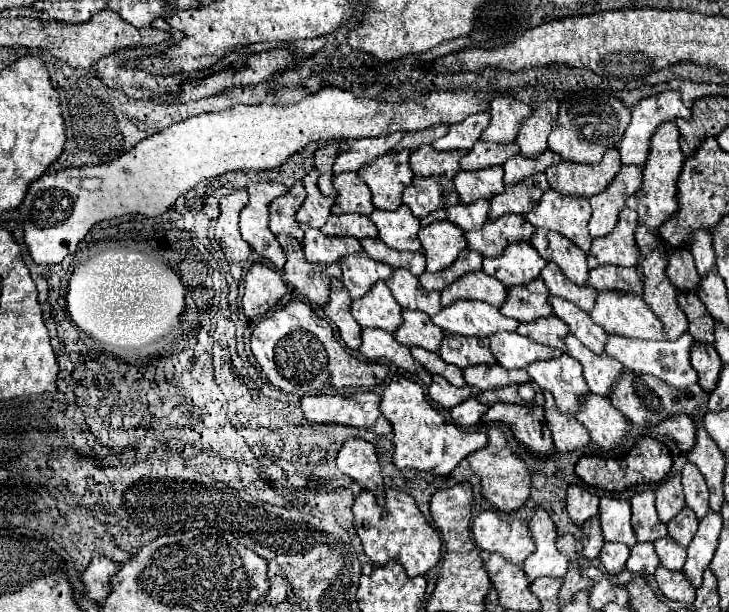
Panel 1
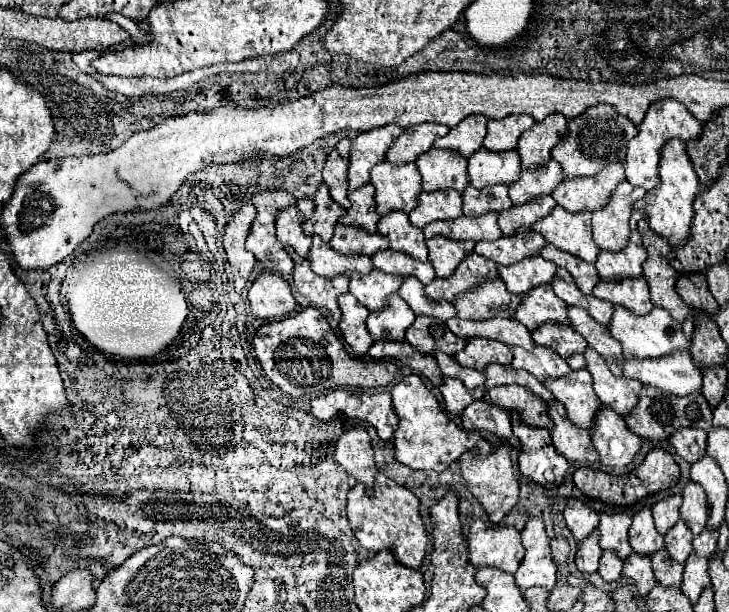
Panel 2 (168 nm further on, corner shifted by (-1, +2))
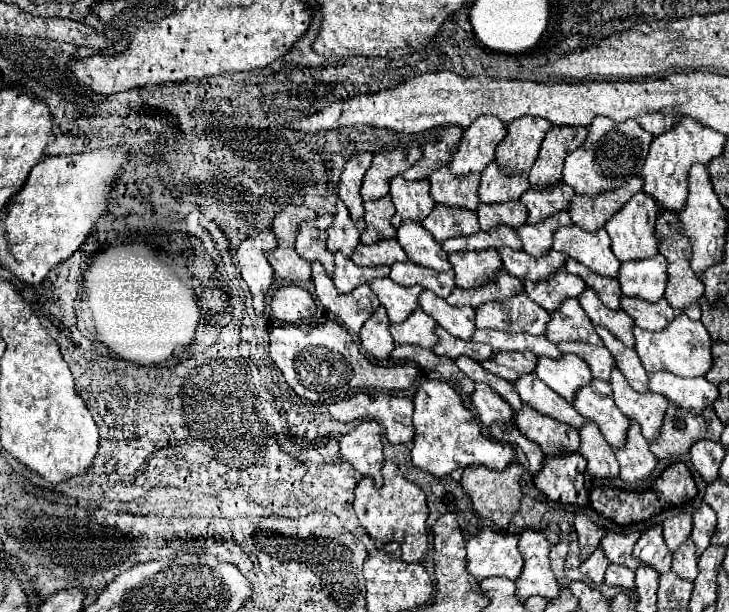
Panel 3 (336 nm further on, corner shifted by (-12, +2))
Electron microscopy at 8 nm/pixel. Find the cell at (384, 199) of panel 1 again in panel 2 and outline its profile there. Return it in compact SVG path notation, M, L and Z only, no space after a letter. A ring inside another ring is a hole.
M386 160L372 168L372 184L376 186L376 212L386 216L388 212L402 210L410 214L418 206L420 172L416 164L394 166Z

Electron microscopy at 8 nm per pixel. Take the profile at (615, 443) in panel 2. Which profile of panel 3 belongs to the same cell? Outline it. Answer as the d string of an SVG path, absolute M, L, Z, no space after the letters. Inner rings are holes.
M631 420L625 446L615 450L615 456L621 466L621 478L625 482L641 482L645 480L657 464L657 458L649 452L649 442L643 438L639 424Z

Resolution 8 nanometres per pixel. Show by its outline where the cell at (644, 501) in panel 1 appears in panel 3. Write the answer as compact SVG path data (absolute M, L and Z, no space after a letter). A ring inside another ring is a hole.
M651 526L647 528L641 538L635 544L633 556L641 560L647 566L653 566L659 572L667 572L671 568L671 558L673 554L669 552L665 540L663 540L663 530L661 526Z

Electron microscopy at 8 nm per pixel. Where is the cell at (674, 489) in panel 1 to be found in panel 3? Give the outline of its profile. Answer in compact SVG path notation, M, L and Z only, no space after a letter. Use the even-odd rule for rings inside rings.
M679 512L679 514L663 520L663 536L665 536L665 542L671 552L675 552L677 546L689 538L691 528L693 528L693 522L691 522L689 512Z

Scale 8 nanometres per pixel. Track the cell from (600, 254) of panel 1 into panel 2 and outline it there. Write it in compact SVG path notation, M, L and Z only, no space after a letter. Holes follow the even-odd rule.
M634 212L630 218L632 236L624 250L620 252L600 252L596 270L602 280L624 280L624 278L640 278L642 264L648 258L646 250L642 248L642 236L636 230L638 220L644 218L644 212Z

